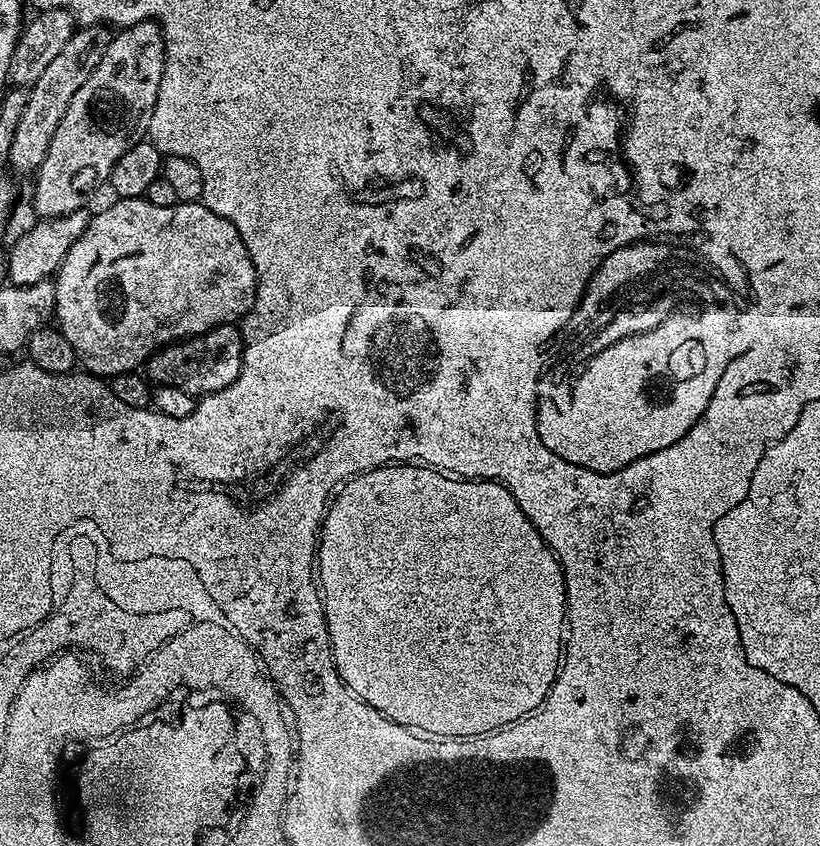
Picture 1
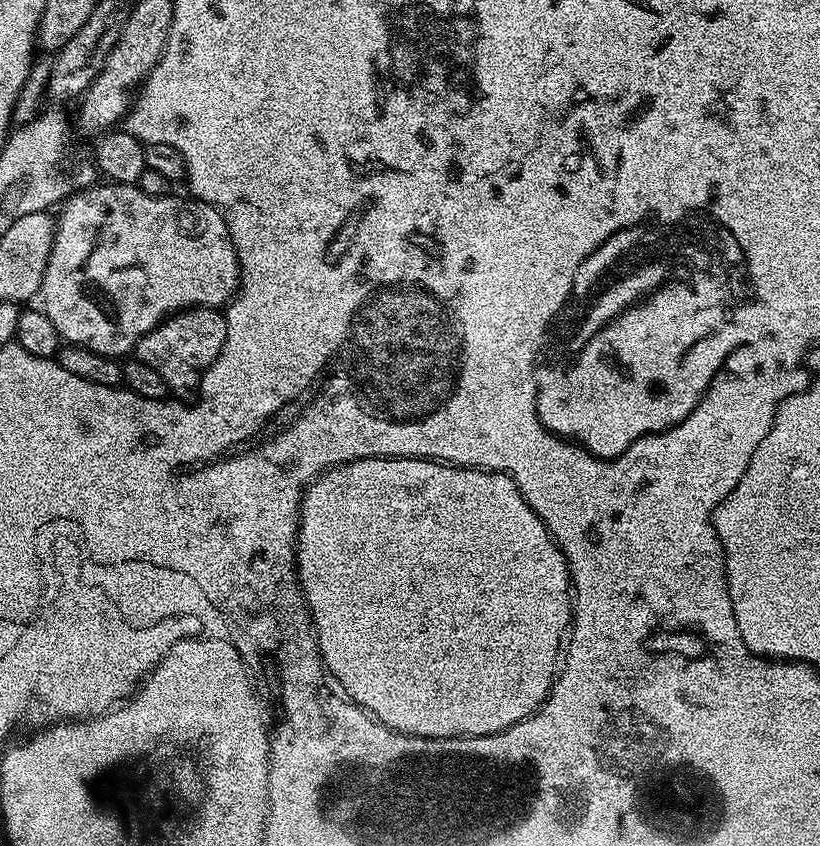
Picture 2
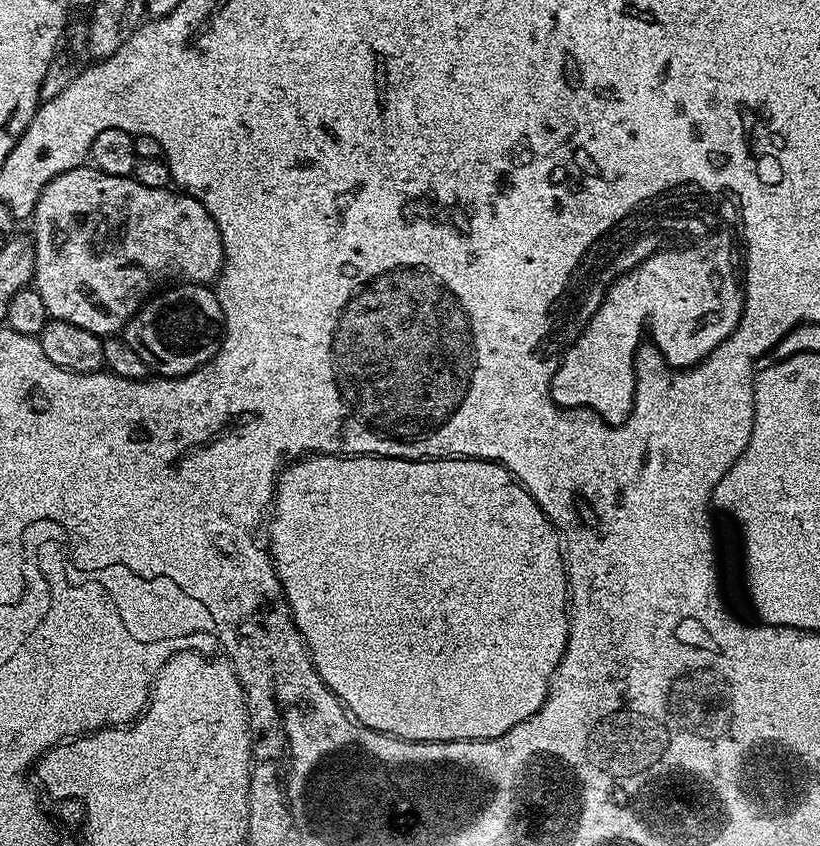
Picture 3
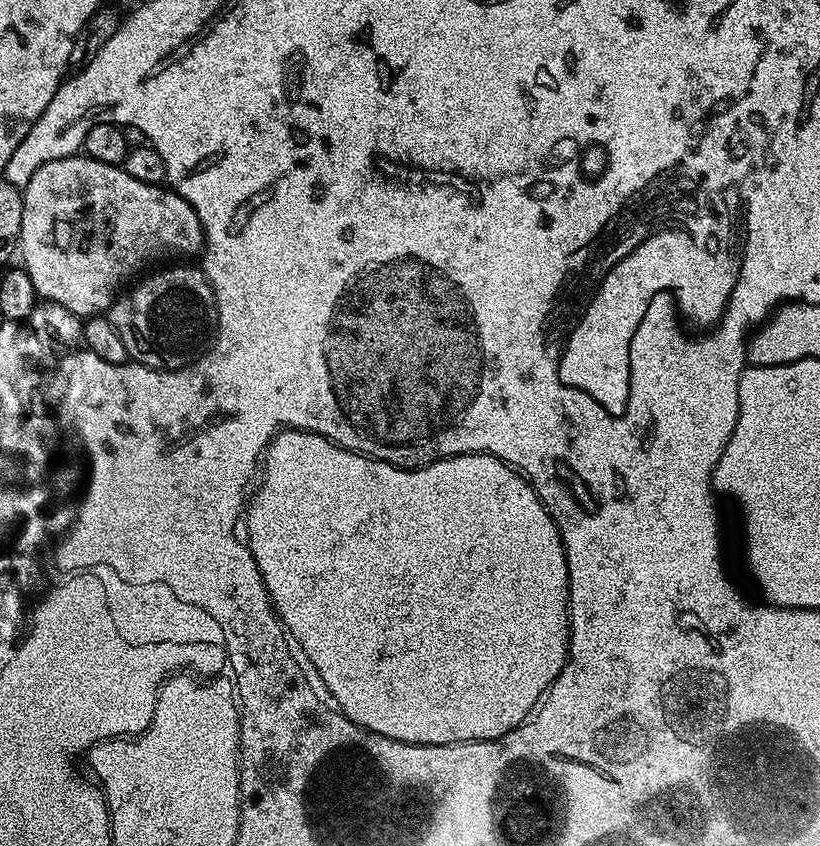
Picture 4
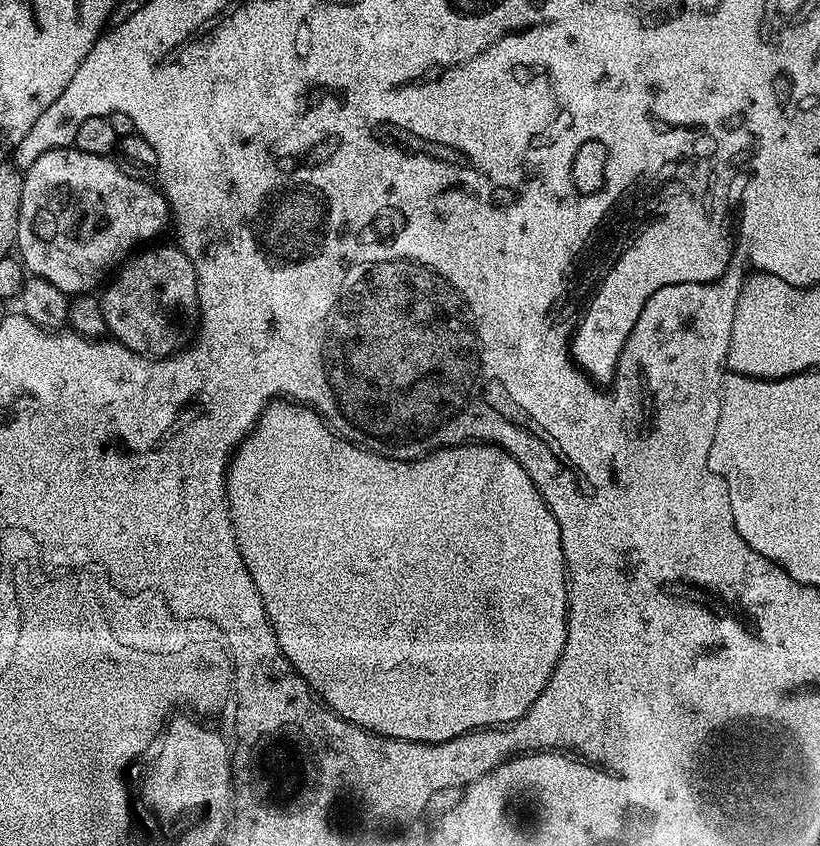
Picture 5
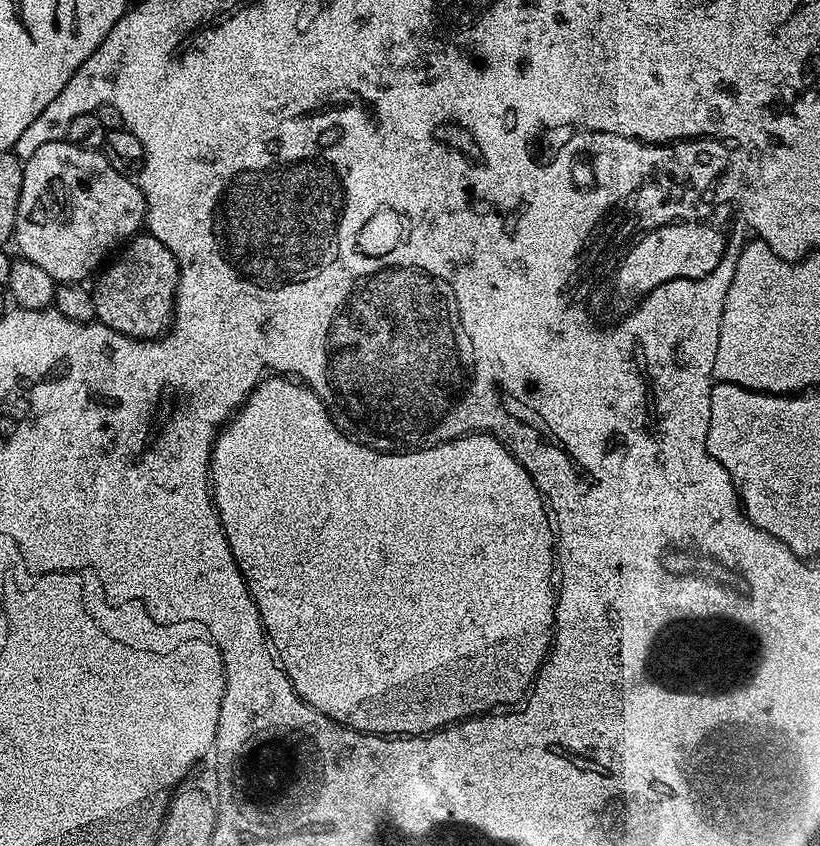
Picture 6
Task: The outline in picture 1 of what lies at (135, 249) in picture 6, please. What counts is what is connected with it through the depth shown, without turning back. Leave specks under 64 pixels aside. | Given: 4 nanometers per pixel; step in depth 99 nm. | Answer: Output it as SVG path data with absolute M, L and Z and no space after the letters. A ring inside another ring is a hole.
M236 324L214 326L196 336L156 349L146 361L146 376L153 385L178 386L178 390L186 390L186 394L197 398L209 396L211 392L217 392L231 384L232 379L240 373L240 368L244 365L243 353L244 338Z

